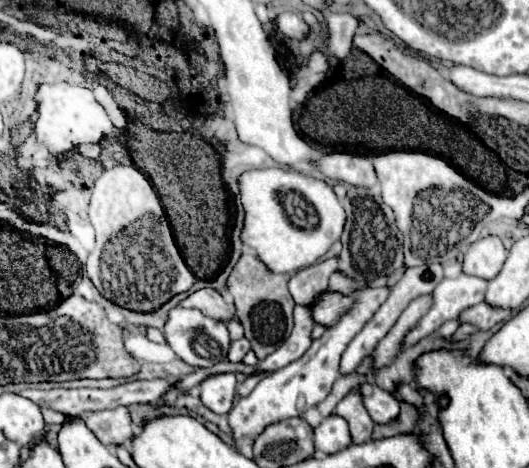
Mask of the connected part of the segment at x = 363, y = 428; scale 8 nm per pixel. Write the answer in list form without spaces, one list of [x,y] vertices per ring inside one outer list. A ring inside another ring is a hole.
[[[353,386],[349,390],[349,394],[337,404],[335,414],[343,416],[351,428],[351,438],[353,444],[363,444],[367,440],[371,440],[371,432],[373,432],[373,420],[371,416],[367,416],[367,408],[363,408],[363,400],[359,400],[359,392],[355,392],[357,386]]]

